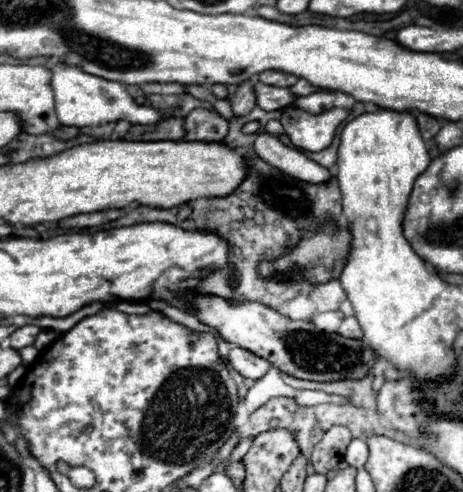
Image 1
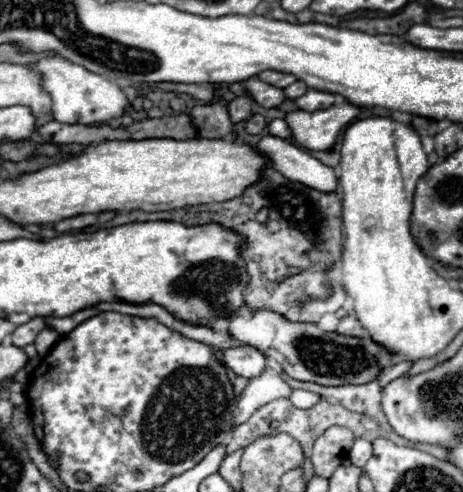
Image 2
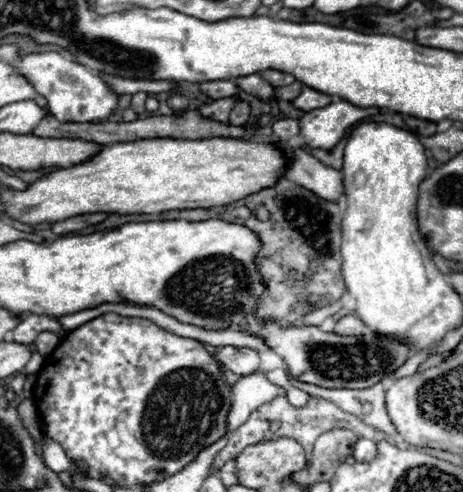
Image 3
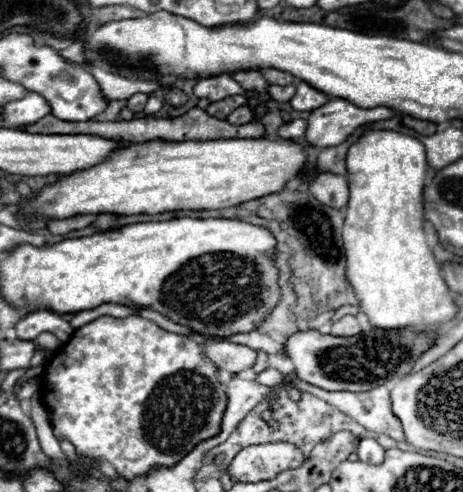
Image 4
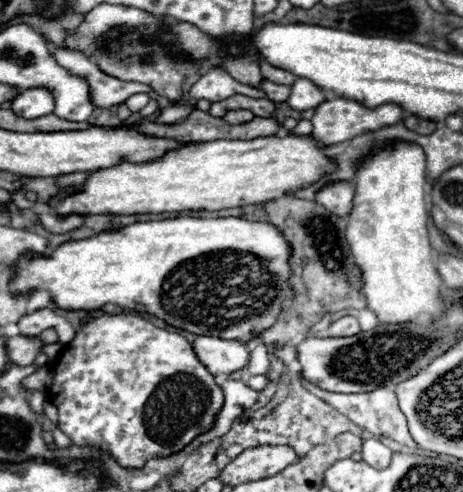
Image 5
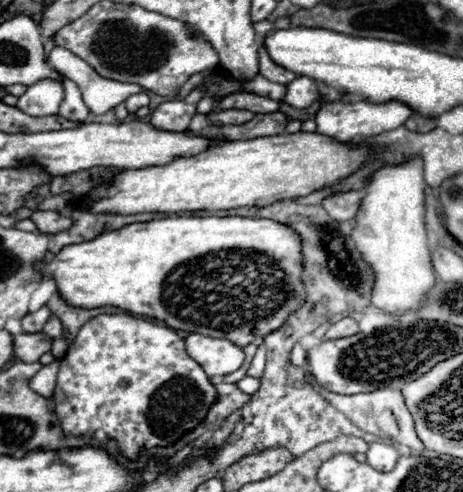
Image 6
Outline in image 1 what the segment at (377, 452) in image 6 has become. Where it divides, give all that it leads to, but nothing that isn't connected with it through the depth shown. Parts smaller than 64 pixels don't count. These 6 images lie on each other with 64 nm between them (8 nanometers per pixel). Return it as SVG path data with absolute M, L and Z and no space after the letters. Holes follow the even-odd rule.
M352 440L350 446L348 446L348 450L346 450L344 460L346 460L350 466L358 468L358 470L364 468L364 464L366 464L366 460L368 460L368 444L366 444L364 440Z

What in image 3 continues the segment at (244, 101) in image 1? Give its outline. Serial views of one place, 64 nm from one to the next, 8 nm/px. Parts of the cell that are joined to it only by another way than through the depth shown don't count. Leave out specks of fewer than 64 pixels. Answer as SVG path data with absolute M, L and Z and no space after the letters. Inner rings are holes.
M240 100L240 102L236 104L236 108L230 112L230 124L234 124L234 126L244 126L244 124L248 122L248 118L250 118L250 106L248 106L248 102Z

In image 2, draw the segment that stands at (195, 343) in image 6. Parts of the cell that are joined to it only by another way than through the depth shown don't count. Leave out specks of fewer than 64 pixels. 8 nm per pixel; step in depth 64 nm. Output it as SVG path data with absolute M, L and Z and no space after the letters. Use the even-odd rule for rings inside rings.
M252 346L228 348L222 352L222 360L232 372L236 372L238 376L244 376L244 378L260 376L266 366L264 354Z

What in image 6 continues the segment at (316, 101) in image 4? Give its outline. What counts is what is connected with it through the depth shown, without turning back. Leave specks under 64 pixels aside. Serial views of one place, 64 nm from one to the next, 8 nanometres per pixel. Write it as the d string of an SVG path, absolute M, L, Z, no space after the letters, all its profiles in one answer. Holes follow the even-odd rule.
M298 76L286 86L284 102L294 108L308 108L314 100L318 100L320 88L318 84L308 76Z

